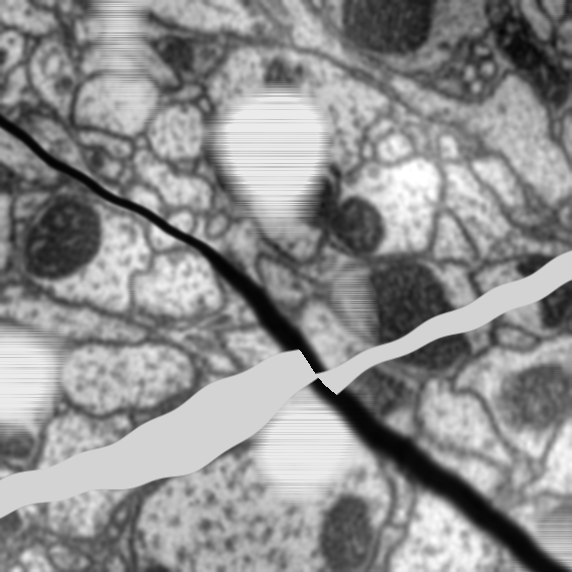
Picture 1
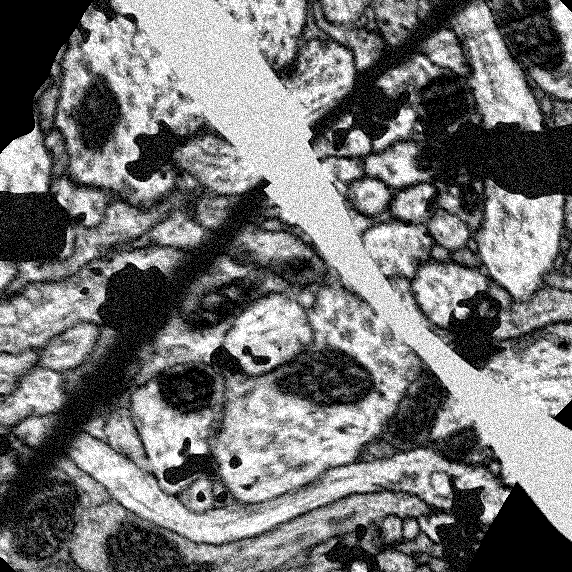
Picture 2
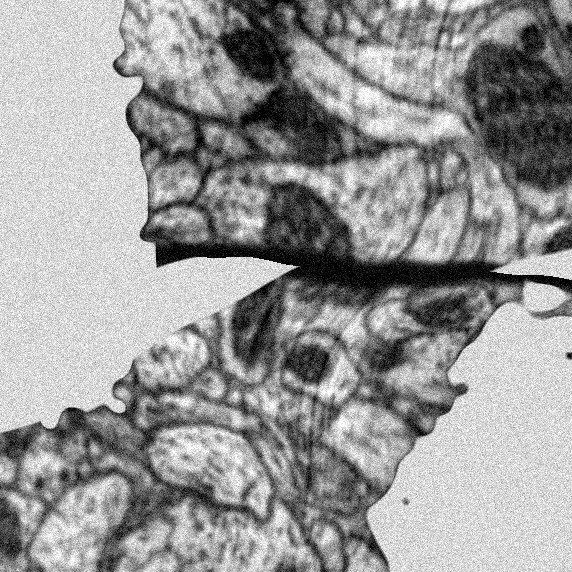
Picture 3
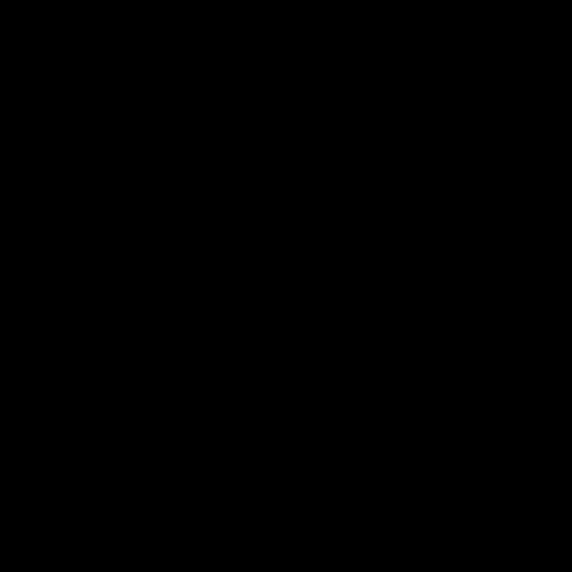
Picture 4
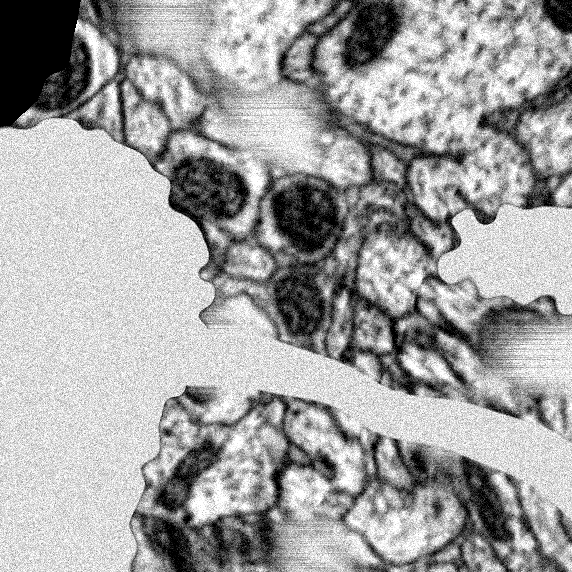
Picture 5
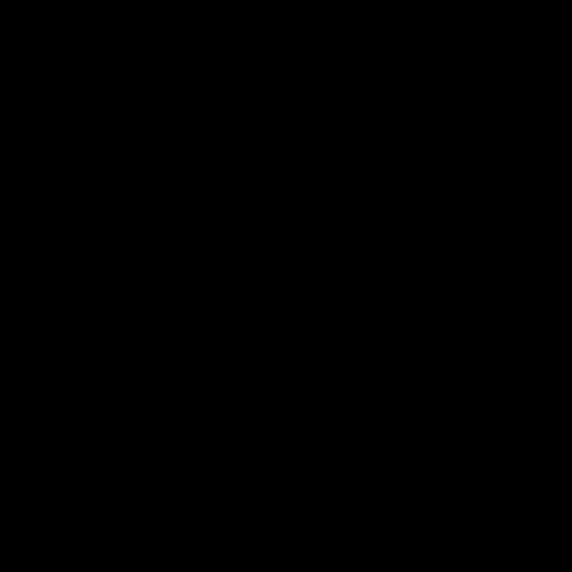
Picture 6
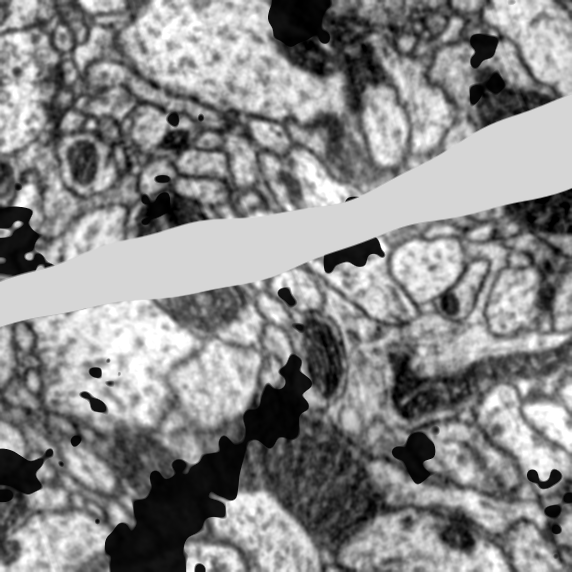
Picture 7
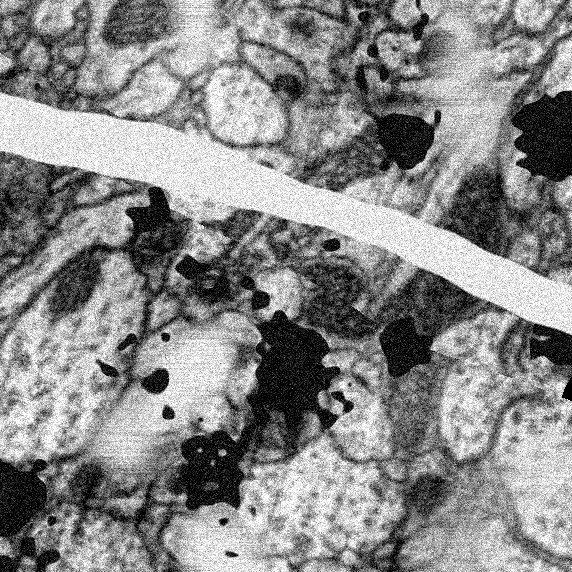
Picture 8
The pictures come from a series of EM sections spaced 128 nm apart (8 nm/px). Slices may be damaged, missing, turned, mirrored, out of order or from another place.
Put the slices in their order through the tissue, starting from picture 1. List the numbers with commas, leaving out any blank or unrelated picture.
1, 5, 2, 3, 8, 7

